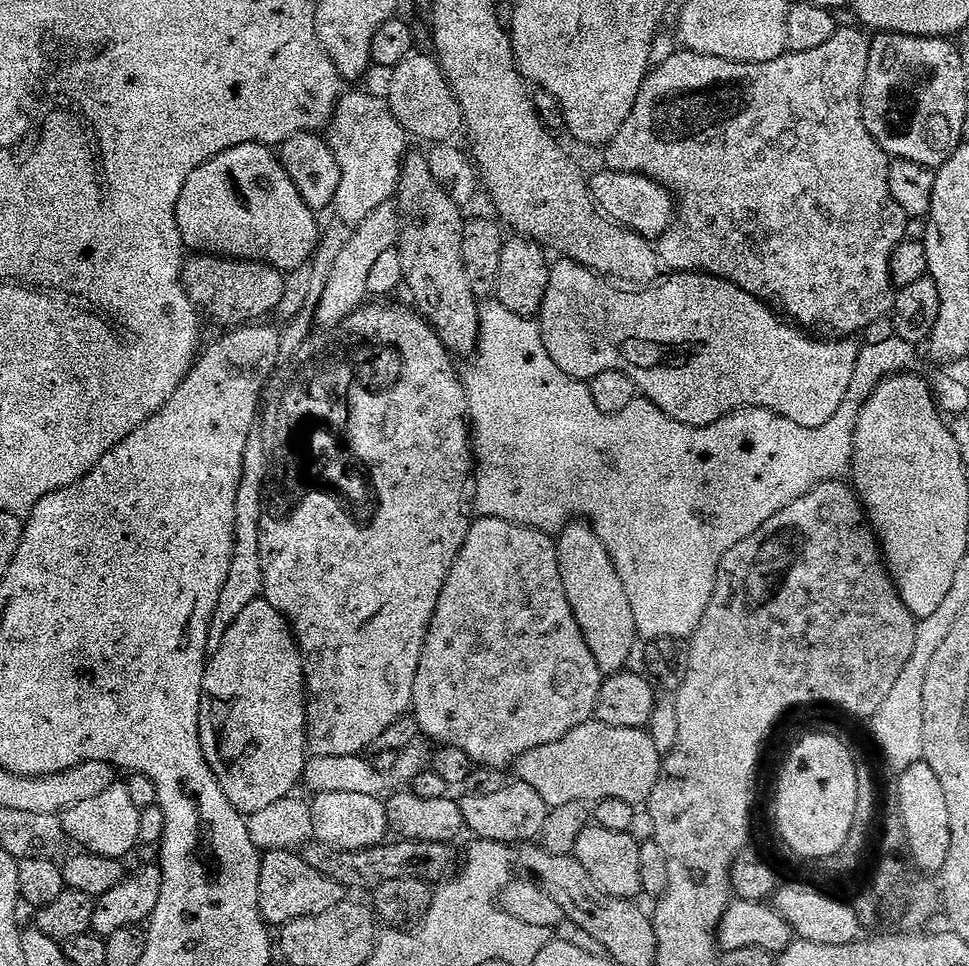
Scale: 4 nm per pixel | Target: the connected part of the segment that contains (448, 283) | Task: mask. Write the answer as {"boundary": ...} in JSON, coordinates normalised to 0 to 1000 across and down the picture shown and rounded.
{"boundary":[[[422,156],[417,163],[417,171],[413,177],[411,184],[411,193],[409,194],[409,202],[407,210],[413,216],[413,266],[415,267],[415,284],[417,285],[416,297],[421,298],[421,302],[425,305],[424,314],[428,316],[434,327],[442,332],[442,336],[446,339],[452,346],[452,350],[456,354],[456,358],[460,358],[460,362],[465,364],[467,370],[476,371],[475,369],[483,369],[482,371],[490,370],[491,359],[495,353],[495,320],[496,312],[492,311],[489,300],[485,300],[485,288],[481,288],[481,275],[477,271],[477,238],[481,231],[481,224],[478,224],[476,212],[469,209],[469,205],[464,205],[464,201],[460,201],[460,197],[456,197],[456,193],[452,193],[452,184],[448,184],[448,180],[444,176],[444,168],[441,160],[436,156]]]}

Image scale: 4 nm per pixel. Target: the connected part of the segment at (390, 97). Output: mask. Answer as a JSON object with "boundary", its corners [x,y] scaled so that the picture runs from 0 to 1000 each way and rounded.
{"boundary":[[[423,57],[404,71],[405,84],[400,87],[398,102],[405,111],[407,122],[411,122],[422,142],[429,144],[430,141],[441,147],[462,147],[477,133],[475,108],[453,65],[445,57],[442,58]]]}

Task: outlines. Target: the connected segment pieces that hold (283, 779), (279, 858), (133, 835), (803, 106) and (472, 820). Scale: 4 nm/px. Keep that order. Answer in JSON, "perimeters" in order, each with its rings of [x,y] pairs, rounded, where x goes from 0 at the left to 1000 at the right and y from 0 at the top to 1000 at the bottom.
{"perimeters":[[[[271,619],[258,623],[246,640],[233,652],[233,660],[229,660],[229,669],[218,676],[217,682],[211,689],[208,702],[208,723],[206,724],[206,767],[213,789],[217,797],[225,805],[225,814],[229,814],[229,822],[233,822],[236,830],[248,840],[249,843],[259,843],[275,839],[275,834],[283,834],[283,830],[298,827],[301,820],[313,808],[314,788],[319,782],[318,776],[318,730],[316,728],[316,705],[314,702],[314,683],[310,680],[310,671],[305,667],[305,660],[301,656],[301,647],[296,638],[292,638],[279,623]]],[[[301,880],[271,883],[266,909],[266,938],[273,957],[292,959],[308,950],[336,946],[336,942],[345,942],[345,938],[356,930],[356,919],[345,913],[345,909],[336,909],[336,905],[328,905],[328,901],[316,896],[313,885]]],[[[121,810],[114,814],[114,818],[90,827],[89,830],[80,830],[80,834],[70,837],[65,842],[66,861],[70,864],[75,875],[82,876],[88,882],[96,882],[109,888],[118,888],[127,891],[128,886],[135,884],[142,878],[142,847],[144,836],[138,834],[134,827],[134,818],[127,811]]],[[[868,28],[861,39],[857,39],[857,43],[851,43],[840,52],[810,53],[809,57],[795,64],[781,66],[737,60],[709,52],[699,53],[697,58],[687,60],[683,68],[670,73],[658,93],[658,101],[654,106],[654,114],[650,114],[650,122],[642,126],[642,135],[638,135],[635,143],[622,154],[626,177],[669,182],[672,186],[679,187],[681,194],[689,196],[700,208],[696,230],[689,233],[676,254],[682,274],[690,283],[725,282],[741,290],[754,290],[756,294],[770,300],[770,304],[779,306],[814,332],[822,336],[831,335],[826,336],[831,341],[843,340],[846,344],[856,344],[856,349],[859,350],[882,349],[902,337],[902,333],[920,328],[926,299],[918,284],[918,267],[926,255],[935,247],[939,227],[931,213],[923,209],[923,201],[918,201],[918,163],[910,155],[910,151],[906,151],[898,135],[894,135],[892,86],[894,68],[898,64],[898,41],[886,33],[886,28],[883,29]]],[[[525,810],[521,816],[513,818],[510,822],[497,822],[496,824],[479,822],[479,825],[474,825],[473,831],[477,839],[480,858],[484,862],[488,861],[486,863],[488,866],[496,870],[509,870],[515,874],[525,876],[540,876],[546,872],[556,871],[561,864],[567,835],[559,826],[559,822],[555,822],[555,818],[551,818],[551,814],[543,814],[536,810]]]]}

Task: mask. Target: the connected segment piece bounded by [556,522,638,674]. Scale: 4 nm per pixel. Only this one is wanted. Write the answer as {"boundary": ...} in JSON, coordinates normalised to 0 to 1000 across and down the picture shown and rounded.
{"boundary":[[[591,540],[577,552],[574,559],[576,569],[576,590],[580,594],[580,607],[584,607],[584,619],[588,619],[588,627],[592,631],[592,640],[596,640],[596,648],[605,660],[605,669],[609,669],[609,677],[613,677],[613,685],[617,685],[620,697],[631,698],[643,696],[649,690],[648,682],[652,679],[652,670],[658,664],[654,631],[650,631],[650,619],[646,619],[646,607],[642,607],[642,598],[638,598],[638,590],[634,590],[634,582],[621,565],[621,557],[606,540]]]}

